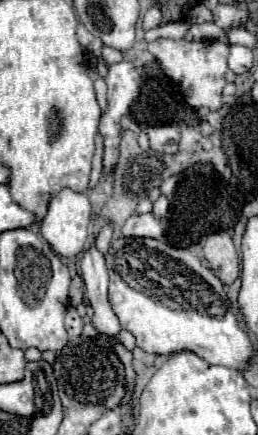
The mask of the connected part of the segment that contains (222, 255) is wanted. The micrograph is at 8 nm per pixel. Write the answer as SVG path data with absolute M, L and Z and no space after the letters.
M225 231L211 233L203 237L203 257L209 263L211 271L223 281L223 285L231 285L239 277L239 257L233 247L231 235Z

